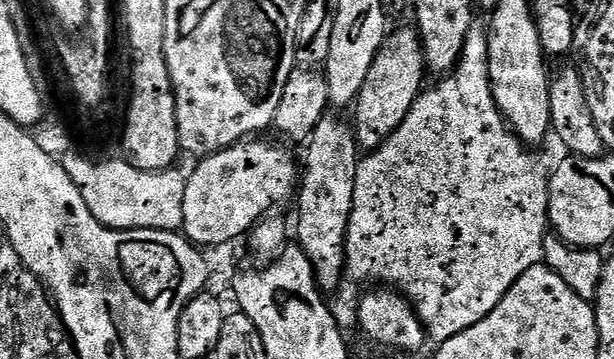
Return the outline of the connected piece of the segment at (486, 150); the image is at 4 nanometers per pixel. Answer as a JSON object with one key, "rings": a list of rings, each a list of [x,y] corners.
{"rings":[[[480,22],[473,23],[470,34],[466,36],[464,53],[460,55],[460,61],[456,63],[454,71],[445,75],[441,79],[444,81],[437,88],[429,87],[421,91],[410,114],[406,114],[402,126],[398,126],[394,134],[384,137],[379,148],[369,151],[361,159],[354,182],[354,210],[350,214],[350,226],[344,247],[344,267],[347,275],[353,276],[356,280],[365,280],[368,286],[387,286],[399,292],[416,311],[416,317],[424,325],[425,333],[431,339],[433,336],[436,342],[454,338],[454,334],[462,334],[462,330],[470,330],[470,326],[482,322],[482,318],[486,318],[490,310],[494,310],[494,306],[502,302],[502,298],[511,290],[514,282],[518,282],[518,278],[522,278],[526,270],[543,261],[544,238],[550,232],[548,219],[550,176],[547,171],[544,173],[543,166],[536,161],[536,156],[532,153],[535,151],[529,150],[524,141],[512,131],[496,104],[488,65],[489,35],[489,29],[485,25],[483,28]]]}

